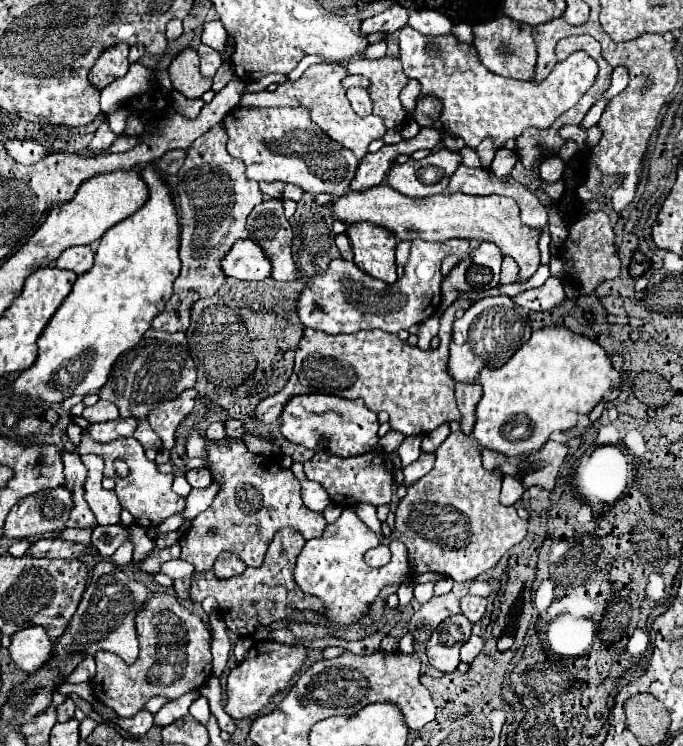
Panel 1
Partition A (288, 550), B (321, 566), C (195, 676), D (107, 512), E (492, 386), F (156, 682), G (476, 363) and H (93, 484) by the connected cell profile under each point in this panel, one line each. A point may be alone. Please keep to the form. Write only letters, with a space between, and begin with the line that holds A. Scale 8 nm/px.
A
B
C F
D H
E
G

